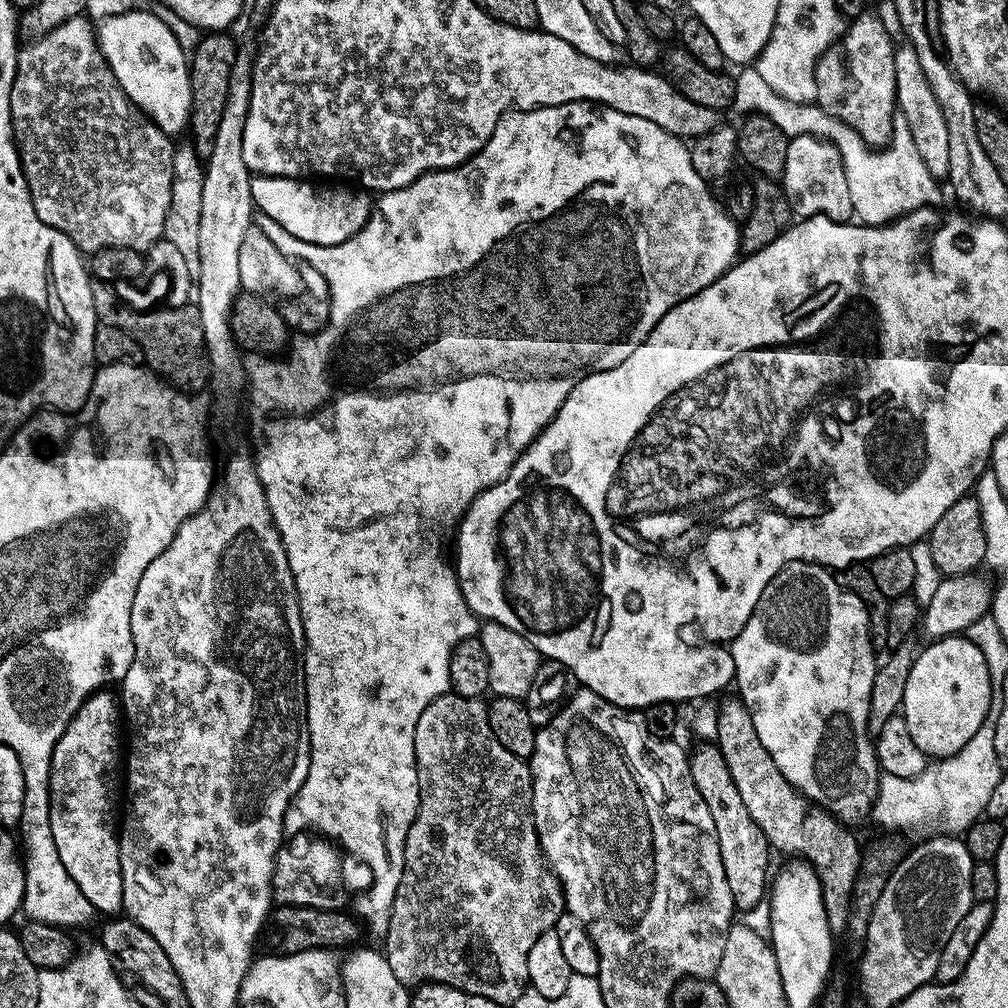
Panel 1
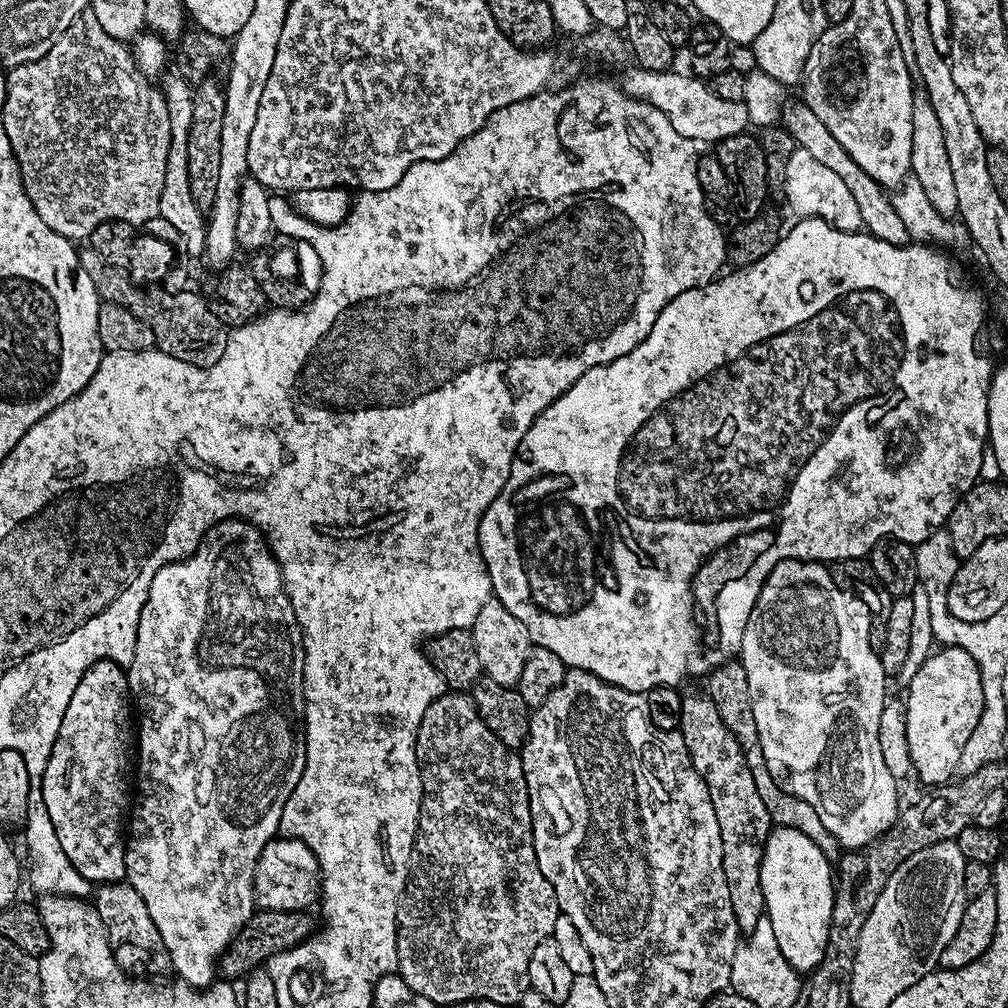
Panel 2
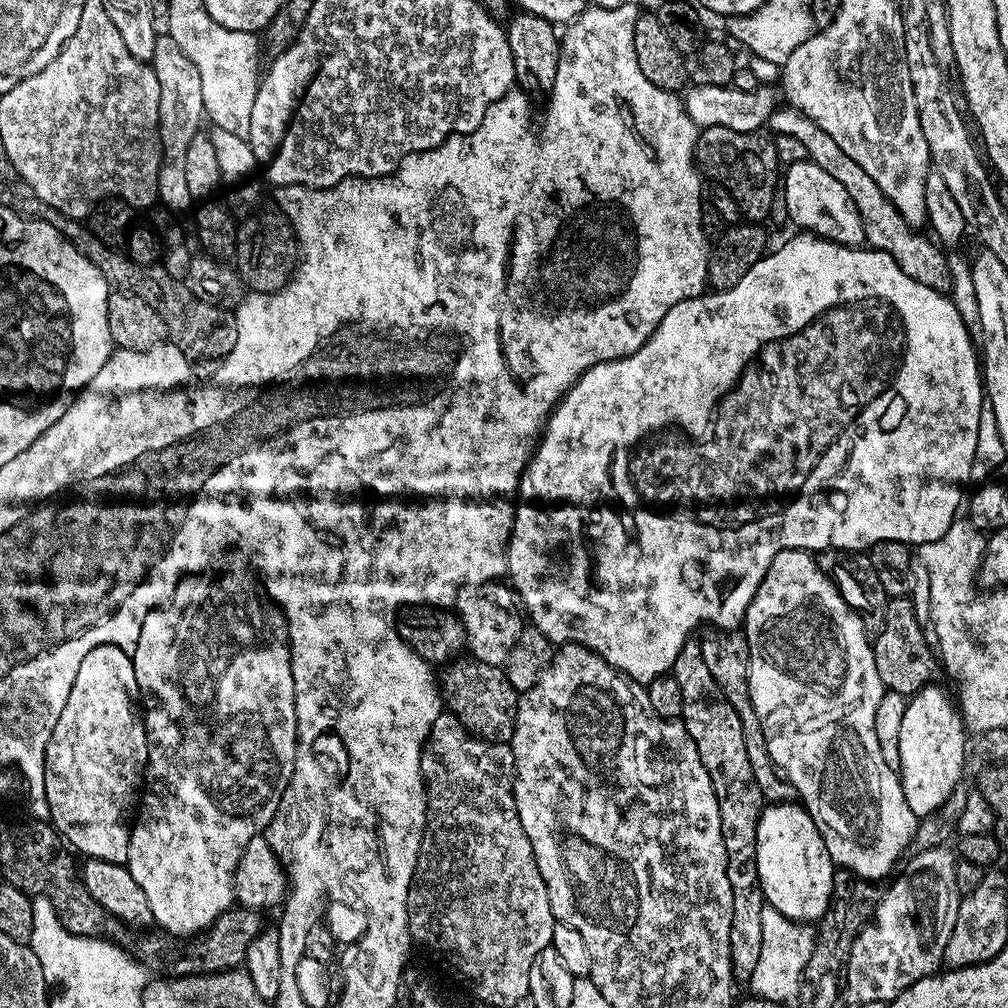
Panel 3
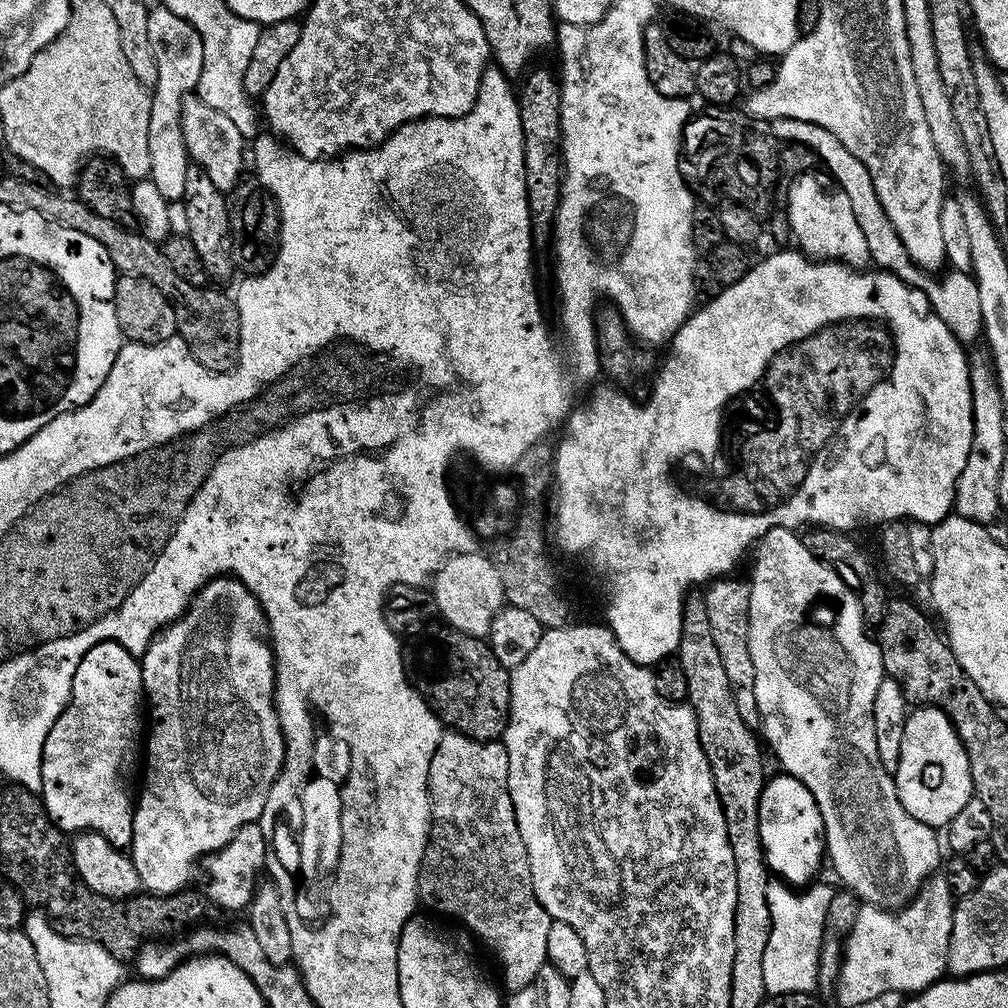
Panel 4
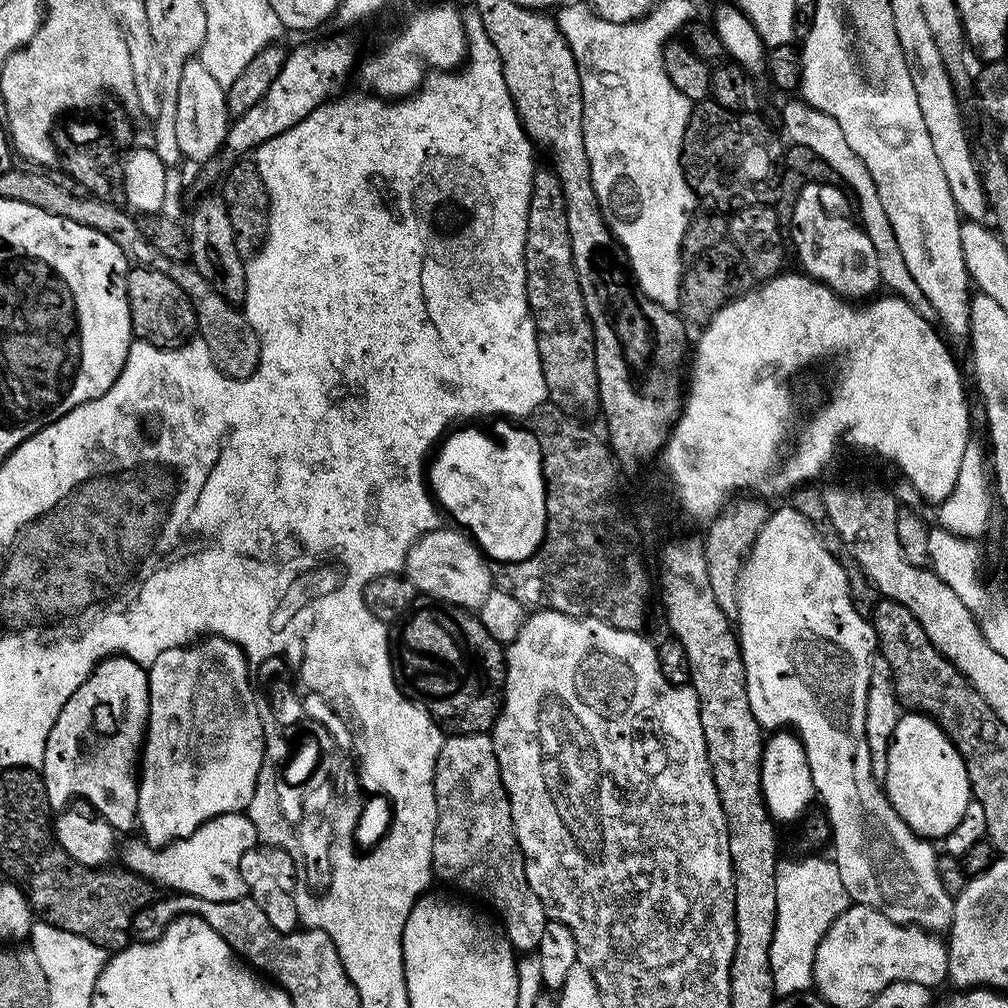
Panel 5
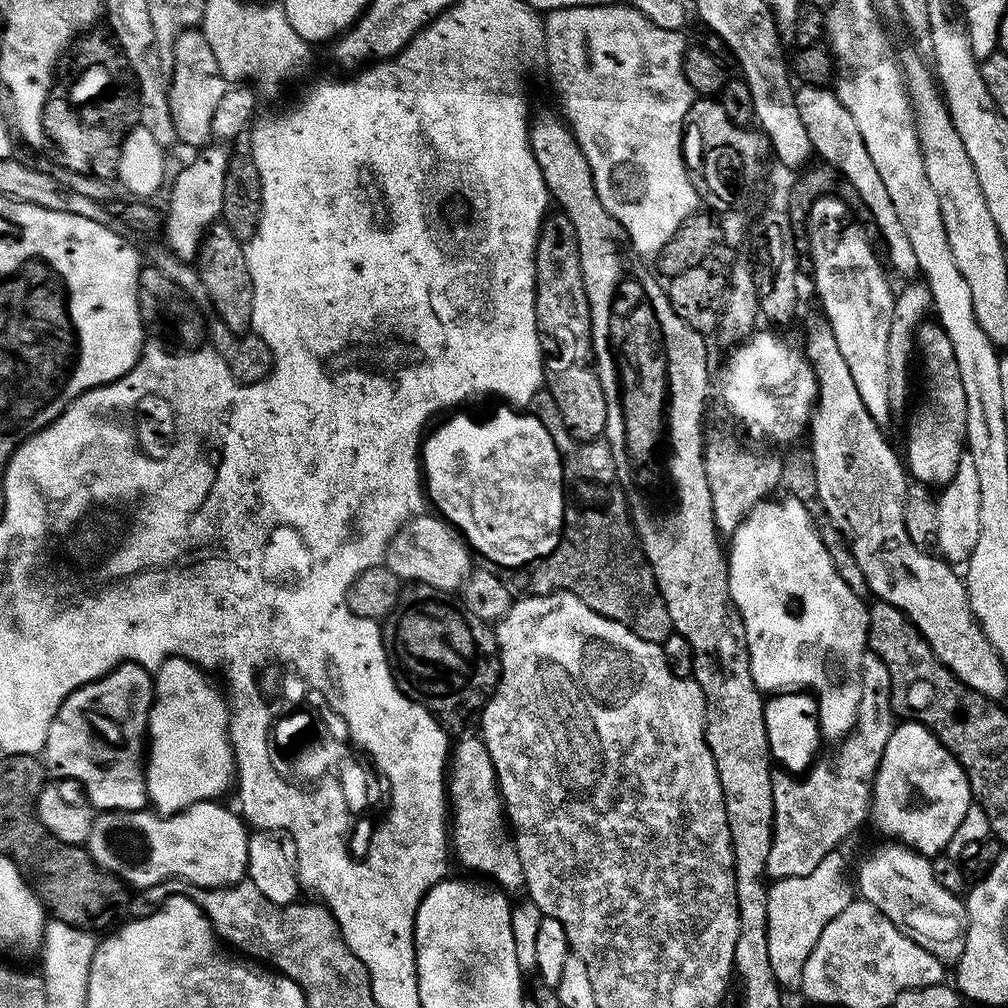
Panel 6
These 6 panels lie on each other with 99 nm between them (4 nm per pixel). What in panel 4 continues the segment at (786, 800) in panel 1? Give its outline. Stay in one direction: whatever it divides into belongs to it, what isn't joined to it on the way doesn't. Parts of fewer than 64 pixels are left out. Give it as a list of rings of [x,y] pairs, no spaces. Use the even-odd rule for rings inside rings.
[[[729,574],[721,579],[711,581],[703,589],[702,595],[706,606],[706,618],[710,622],[710,634],[714,634],[714,646],[718,646],[718,658],[722,658],[722,666],[726,670],[726,678],[730,678],[730,690],[734,694],[734,702],[738,706],[738,714],[742,714],[742,722],[753,730],[761,727],[762,721],[758,702],[754,698],[754,662],[750,658],[750,590],[751,583],[747,579],[739,580],[739,575]]]

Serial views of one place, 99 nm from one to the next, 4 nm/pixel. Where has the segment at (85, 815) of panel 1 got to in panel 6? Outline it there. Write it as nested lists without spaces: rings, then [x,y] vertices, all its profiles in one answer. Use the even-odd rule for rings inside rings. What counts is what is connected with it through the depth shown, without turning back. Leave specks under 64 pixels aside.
[[[125,662],[115,668],[112,669],[112,671],[105,674],[105,676],[100,677],[98,680],[93,680],[91,684],[84,684],[81,688],[77,688],[75,692],[70,693],[66,699],[64,699],[64,703],[60,705],[60,708],[58,711],[56,711],[56,716],[54,719],[52,719],[52,724],[48,728],[48,737],[46,738],[46,742],[44,743],[44,751],[43,755],[45,757],[48,756],[47,763],[50,765],[52,763],[52,768],[54,771],[57,772],[60,776],[69,776],[72,780],[77,780],[78,783],[81,784],[82,787],[84,787],[84,792],[88,797],[86,797],[87,803],[91,805],[93,809],[96,810],[119,810],[122,812],[138,812],[141,811],[149,803],[148,798],[148,787],[146,786],[146,782],[144,781],[144,769],[146,767],[145,760],[146,760],[146,733],[148,730],[148,709],[152,706],[152,701],[154,699],[154,680],[151,675],[145,669],[141,668],[138,664],[133,664],[131,662]]]

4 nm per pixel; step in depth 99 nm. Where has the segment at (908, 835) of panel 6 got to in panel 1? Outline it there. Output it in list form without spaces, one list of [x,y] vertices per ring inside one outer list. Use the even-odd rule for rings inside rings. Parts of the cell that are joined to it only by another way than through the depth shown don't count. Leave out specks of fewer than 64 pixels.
[[[967,635],[941,636],[933,639],[929,648],[919,650],[912,663],[909,678],[906,681],[905,696],[902,705],[902,715],[910,730],[910,738],[914,738],[914,746],[928,758],[943,758],[952,756],[974,734],[978,734],[978,726],[988,713],[992,701],[992,679],[986,670],[986,658],[982,658],[982,650],[970,642]]]

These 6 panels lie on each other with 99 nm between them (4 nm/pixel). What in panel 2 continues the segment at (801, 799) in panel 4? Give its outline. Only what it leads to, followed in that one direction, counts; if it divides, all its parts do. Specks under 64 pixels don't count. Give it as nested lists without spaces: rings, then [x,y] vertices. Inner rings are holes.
[[[773,827],[764,843],[762,858],[762,894],[766,919],[774,926],[778,950],[796,972],[812,972],[826,950],[834,895],[834,864],[830,857],[802,830]]]

